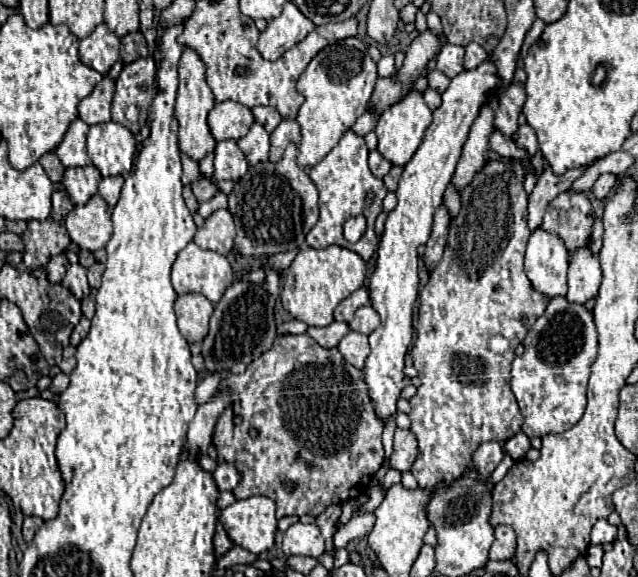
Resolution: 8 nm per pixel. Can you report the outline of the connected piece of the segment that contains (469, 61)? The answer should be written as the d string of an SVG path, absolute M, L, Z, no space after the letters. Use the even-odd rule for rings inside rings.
M467 44L465 46L465 70L473 70L479 64L483 64L489 58L489 54L479 44Z

